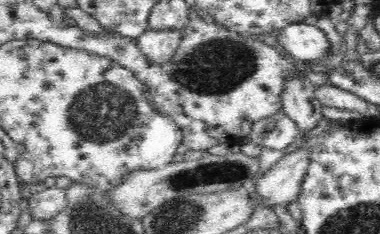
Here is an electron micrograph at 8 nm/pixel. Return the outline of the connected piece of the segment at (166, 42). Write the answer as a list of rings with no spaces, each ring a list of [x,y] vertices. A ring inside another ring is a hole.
[[[152,29],[146,30],[137,40],[140,48],[151,60],[164,60],[172,56],[173,49],[180,43],[183,30],[180,29]]]

